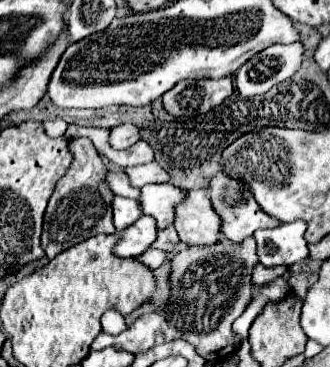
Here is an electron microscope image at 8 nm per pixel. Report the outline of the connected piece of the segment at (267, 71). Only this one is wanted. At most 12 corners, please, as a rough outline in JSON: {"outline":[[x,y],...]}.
{"outline":[[300,43],[272,45],[236,73],[240,97],[256,97],[290,79]]}

